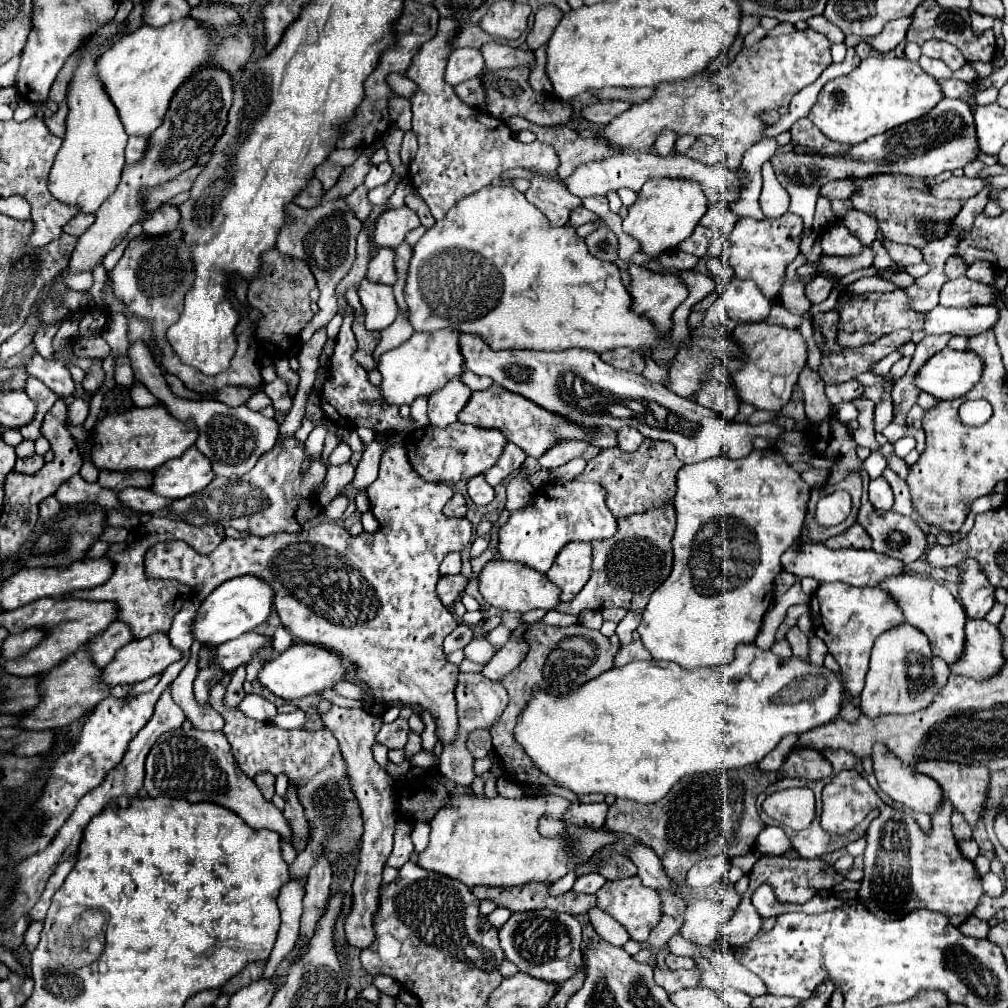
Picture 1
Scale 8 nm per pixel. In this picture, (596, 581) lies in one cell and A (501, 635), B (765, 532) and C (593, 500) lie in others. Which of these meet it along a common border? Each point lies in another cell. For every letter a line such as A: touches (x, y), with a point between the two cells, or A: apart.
A: apart
B: touches (672, 556)
C: touches (608, 536)

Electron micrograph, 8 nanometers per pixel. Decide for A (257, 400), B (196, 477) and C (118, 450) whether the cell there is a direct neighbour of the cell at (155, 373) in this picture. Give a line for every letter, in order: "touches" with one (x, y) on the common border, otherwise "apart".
A: touches (251, 408)
B: touches (207, 458)
C: touches (182, 419)

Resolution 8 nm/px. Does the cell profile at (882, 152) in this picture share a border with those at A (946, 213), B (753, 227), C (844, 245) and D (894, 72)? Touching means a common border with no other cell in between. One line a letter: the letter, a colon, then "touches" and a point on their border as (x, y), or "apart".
A: touches (891, 174)
B: touches (798, 215)
C: touches (819, 244)
D: touches (896, 126)

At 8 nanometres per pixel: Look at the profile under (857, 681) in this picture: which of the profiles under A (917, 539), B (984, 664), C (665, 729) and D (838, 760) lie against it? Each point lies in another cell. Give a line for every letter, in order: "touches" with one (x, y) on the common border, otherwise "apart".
A: apart
B: apart
C: touches (843, 683)
D: apart

